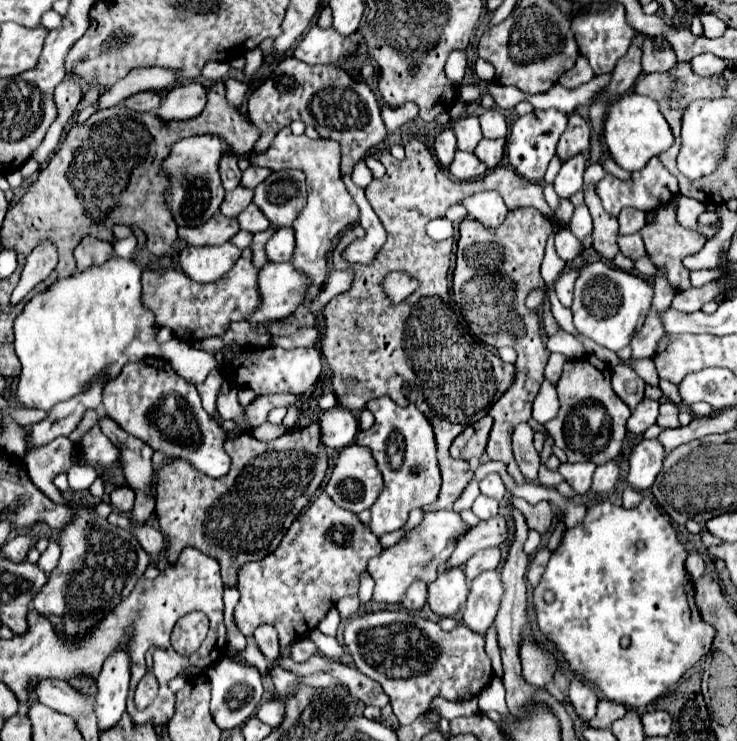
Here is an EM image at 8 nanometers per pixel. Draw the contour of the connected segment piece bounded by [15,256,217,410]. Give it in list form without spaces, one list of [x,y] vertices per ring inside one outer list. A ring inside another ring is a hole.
[[[113,256],[103,266],[89,268],[85,272],[75,272],[71,278],[57,280],[47,292],[33,296],[33,300],[25,304],[25,310],[15,318],[15,352],[23,366],[15,398],[23,408],[49,410],[57,402],[69,400],[85,392],[89,384],[97,382],[97,374],[109,372],[109,380],[113,380],[115,374],[127,362],[137,362],[149,356],[167,360],[173,366],[173,370],[191,384],[203,382],[207,374],[217,366],[213,354],[197,350],[189,344],[157,344],[155,332],[157,328],[153,312],[141,304],[141,270],[133,260]]]

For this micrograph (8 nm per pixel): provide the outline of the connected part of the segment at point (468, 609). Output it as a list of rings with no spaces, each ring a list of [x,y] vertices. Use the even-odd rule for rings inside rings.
[[[487,570],[481,576],[477,576],[469,588],[469,598],[463,612],[465,624],[479,634],[485,634],[495,620],[503,592],[505,588],[499,572]]]

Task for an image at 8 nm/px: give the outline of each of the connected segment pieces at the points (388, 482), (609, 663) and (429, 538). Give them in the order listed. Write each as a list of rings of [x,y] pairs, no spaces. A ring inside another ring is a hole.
[[[389,396],[375,398],[367,404],[375,416],[375,424],[369,430],[357,434],[357,444],[371,448],[379,470],[383,472],[385,488],[377,502],[371,506],[369,528],[375,536],[401,530],[413,508],[433,504],[439,496],[441,474],[435,458],[435,434],[429,420],[415,406],[397,406]]]
[[[643,498],[643,502],[631,510],[611,502],[593,504],[587,508],[579,526],[565,530],[561,544],[551,554],[545,574],[533,590],[539,630],[555,644],[571,670],[597,684],[605,698],[633,708],[647,706],[707,656],[715,638],[715,628],[701,620],[695,604],[693,580],[685,570],[687,556],[685,546],[677,538],[677,530],[661,516],[649,498]],[[637,542],[645,544],[643,550],[637,550]],[[545,590],[553,590],[555,594],[551,604],[545,604],[543,600]],[[623,636],[629,636],[631,640],[627,648],[621,648],[619,644]]]
[[[439,510],[425,514],[423,522],[409,530],[403,540],[399,540],[395,546],[387,548],[381,556],[375,556],[369,560],[369,574],[375,580],[375,602],[385,604],[401,604],[407,588],[415,580],[433,582],[437,578],[437,570],[441,564],[445,564],[457,544],[457,540],[469,532],[469,526],[461,520],[461,516],[453,510]]]

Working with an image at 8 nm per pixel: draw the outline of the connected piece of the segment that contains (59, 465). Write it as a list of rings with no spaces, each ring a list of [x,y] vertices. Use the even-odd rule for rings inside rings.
[[[63,436],[55,438],[51,444],[43,448],[29,448],[25,456],[27,474],[33,480],[33,484],[45,496],[49,496],[49,500],[57,504],[63,504],[65,500],[57,490],[57,486],[53,484],[55,470],[69,470],[73,466],[71,456],[73,456],[73,442]]]

